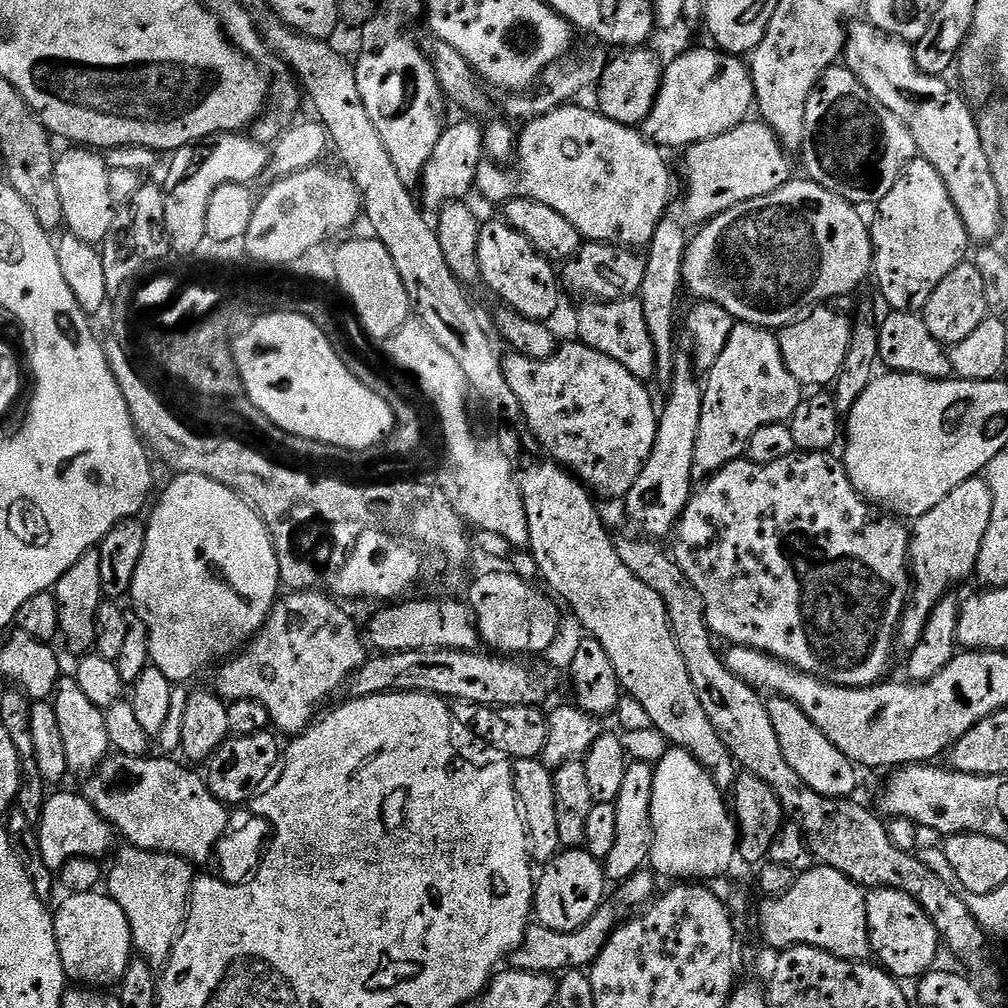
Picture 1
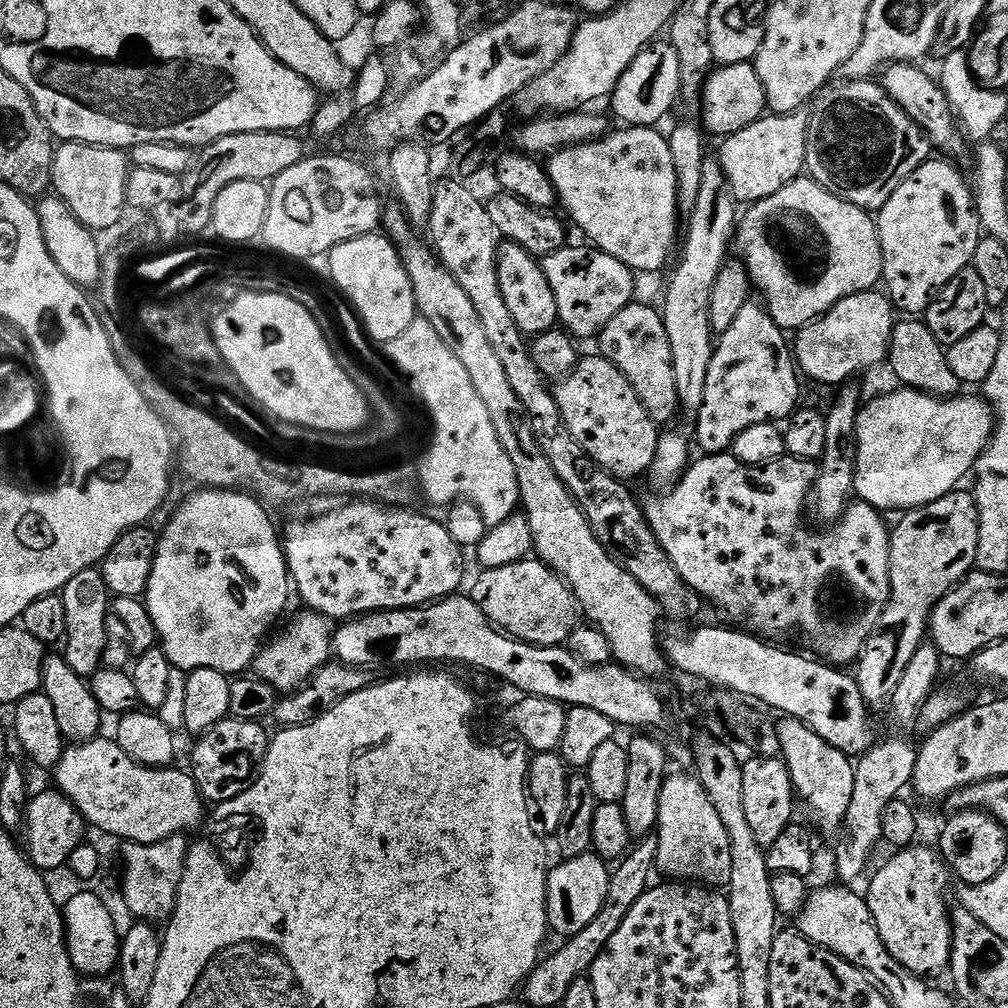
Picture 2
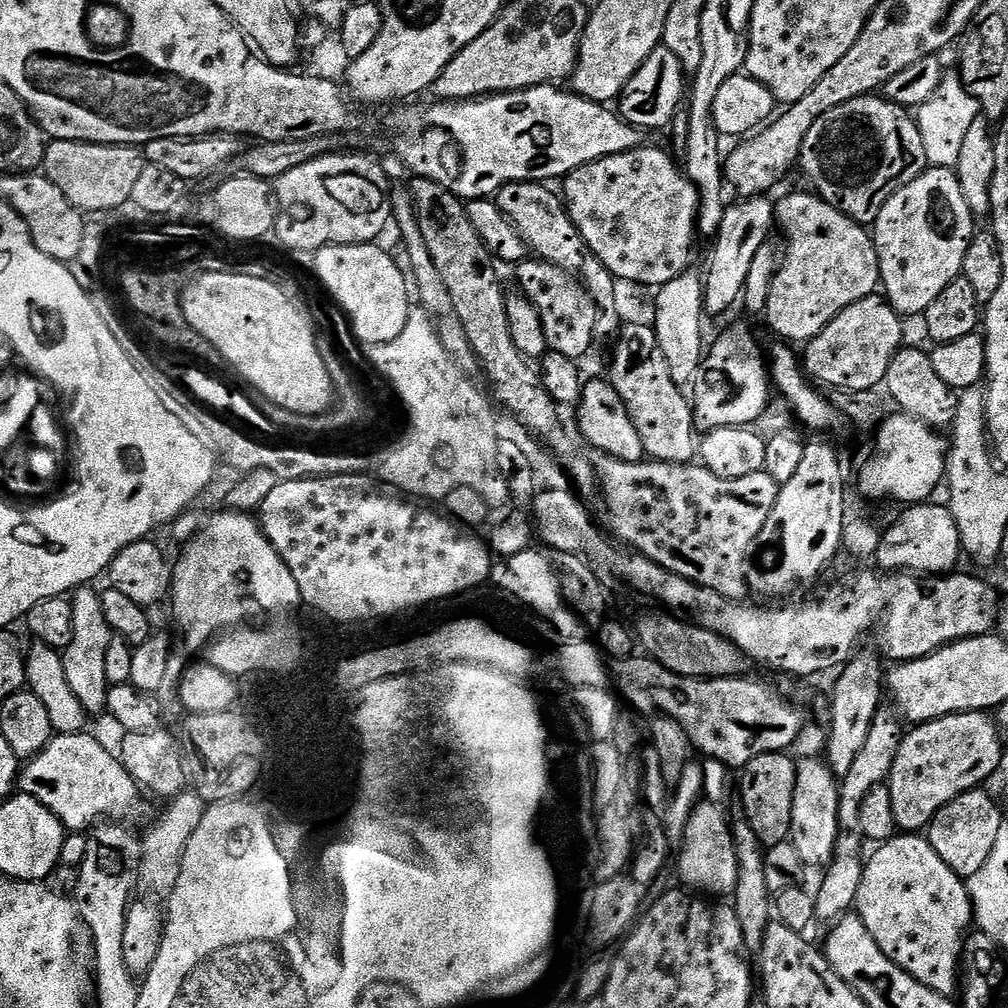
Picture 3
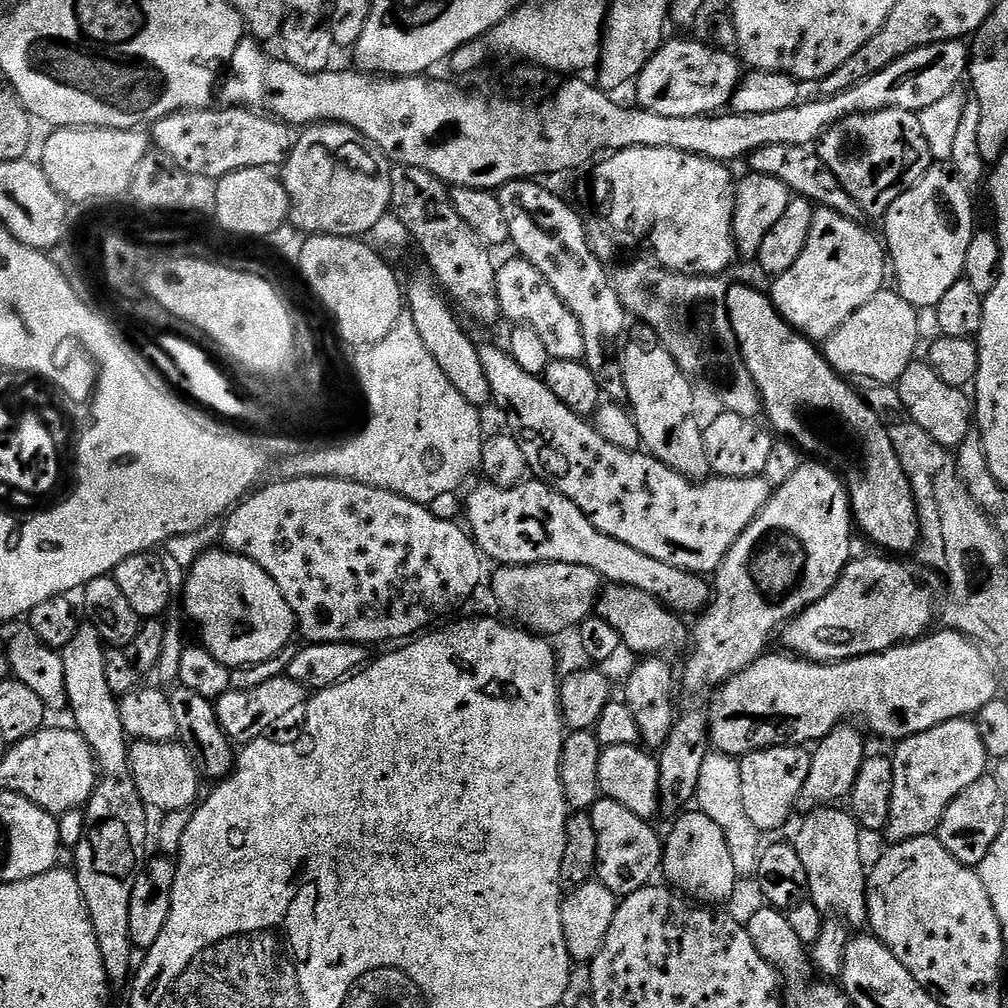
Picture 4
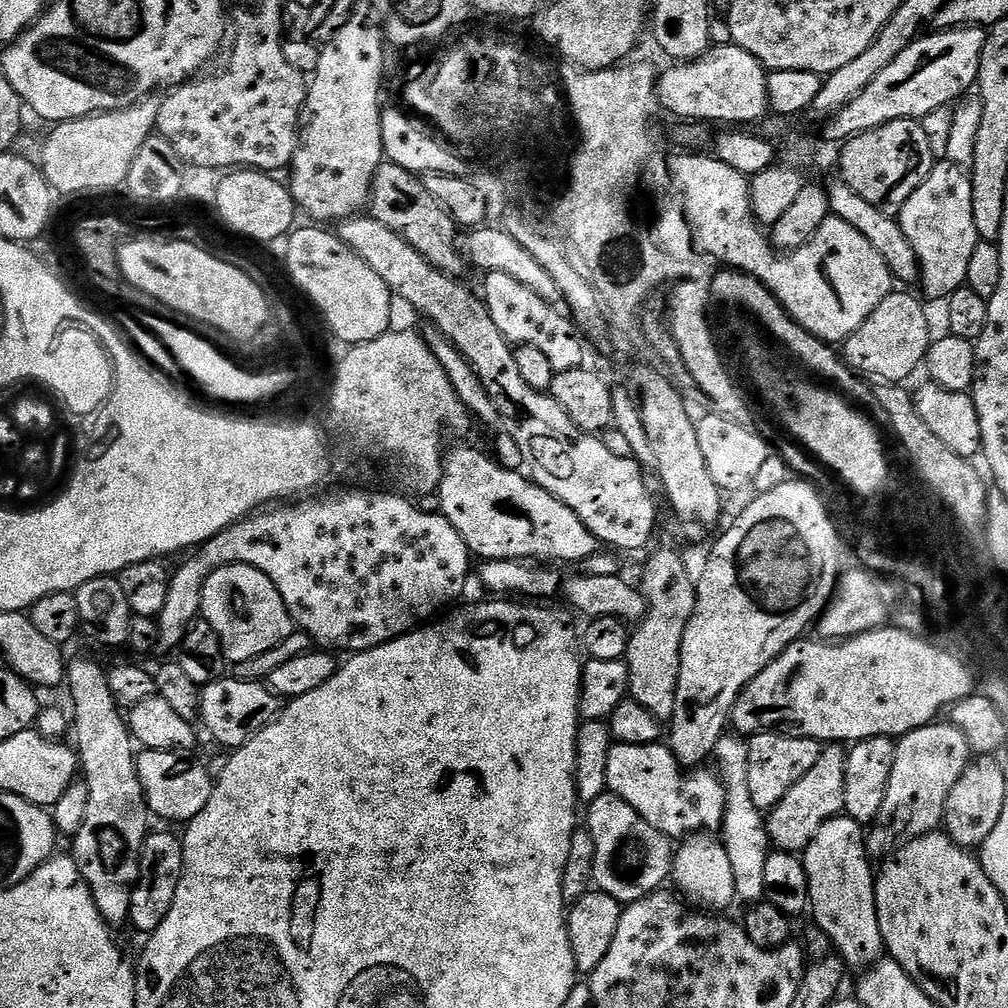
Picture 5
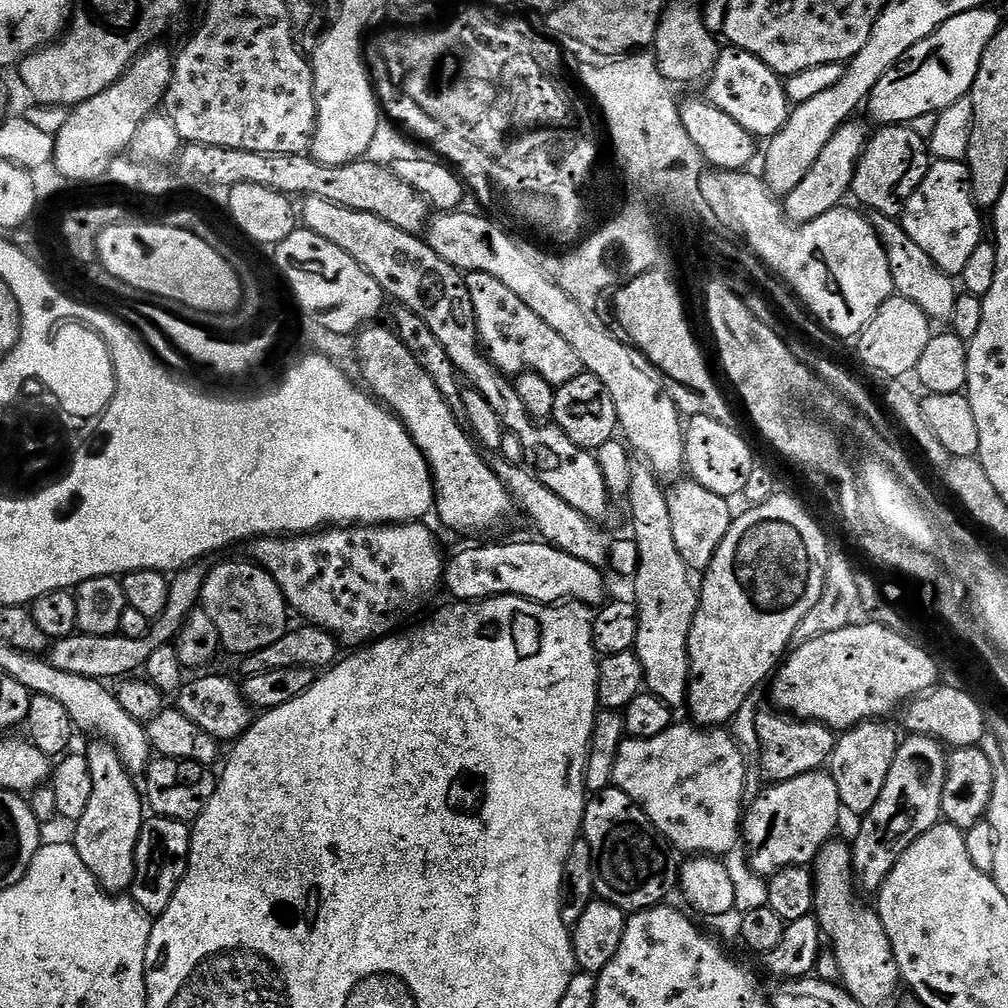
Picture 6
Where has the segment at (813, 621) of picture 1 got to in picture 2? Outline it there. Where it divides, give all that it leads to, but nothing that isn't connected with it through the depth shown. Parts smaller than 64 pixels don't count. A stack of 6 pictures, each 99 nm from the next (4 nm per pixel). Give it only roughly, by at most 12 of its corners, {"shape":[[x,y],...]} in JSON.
{"shape":[[693,459],[645,519],[693,593],[852,666],[889,525],[817,465]]}

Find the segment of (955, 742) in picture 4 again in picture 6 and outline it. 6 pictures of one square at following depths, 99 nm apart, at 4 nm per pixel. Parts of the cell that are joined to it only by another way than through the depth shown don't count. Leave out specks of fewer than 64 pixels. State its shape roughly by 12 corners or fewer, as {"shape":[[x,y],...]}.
{"shape":[[899,741],[850,844],[855,883],[879,893],[942,820],[945,745]]}

